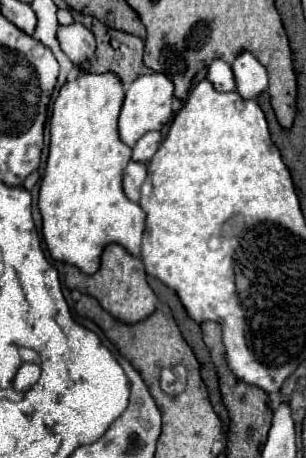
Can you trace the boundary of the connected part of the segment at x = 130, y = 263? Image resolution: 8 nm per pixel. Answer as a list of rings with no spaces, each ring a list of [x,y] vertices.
[[[107,244],[103,254],[101,254],[101,266],[95,274],[87,276],[83,274],[79,268],[69,266],[67,274],[65,274],[65,284],[67,288],[77,288],[79,292],[91,294],[99,300],[99,304],[117,320],[123,322],[139,322],[143,318],[147,318],[155,306],[157,306],[157,296],[151,290],[151,286],[147,284],[147,274],[143,268],[141,258],[133,258],[123,246],[119,244]]]

